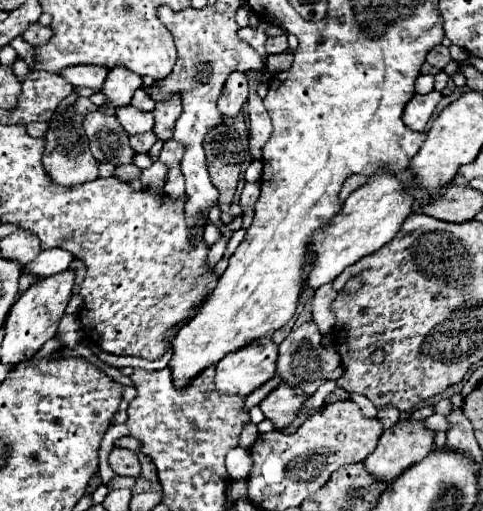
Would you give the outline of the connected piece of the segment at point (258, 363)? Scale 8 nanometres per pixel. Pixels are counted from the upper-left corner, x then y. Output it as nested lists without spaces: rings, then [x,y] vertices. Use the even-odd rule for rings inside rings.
[[[267,337],[229,353],[217,363],[217,389],[227,395],[235,393],[247,397],[275,375],[277,355],[277,345]]]

